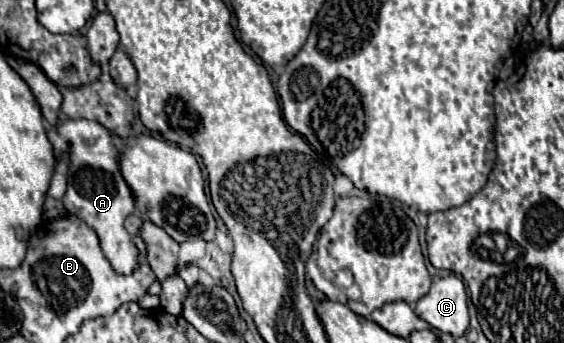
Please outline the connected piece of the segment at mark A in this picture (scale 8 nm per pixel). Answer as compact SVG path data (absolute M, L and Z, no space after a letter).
M63 119L59 125L47 129L47 137L53 145L55 159L69 155L67 171L67 193L63 197L63 207L85 221L101 239L101 249L111 261L117 273L131 273L137 267L137 249L123 227L125 217L135 209L131 189L123 181L117 167L117 147L111 143L109 131L87 119Z

